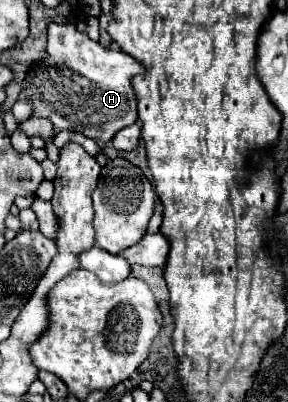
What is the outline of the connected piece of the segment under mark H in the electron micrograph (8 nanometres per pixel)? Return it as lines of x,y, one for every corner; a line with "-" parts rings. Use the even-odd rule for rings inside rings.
48,24
48,44
46,56
32,64
24,78
24,94
32,104
32,118
46,118
52,122
54,134
62,130
76,130
84,136
96,140
100,148
114,138
114,134
126,126
136,124
136,96
130,86
130,78
142,74
142,64
136,62
132,56
124,54
122,50
106,50
98,42
92,42
84,32
78,32
72,24
-
88,78
92,84
84,84

